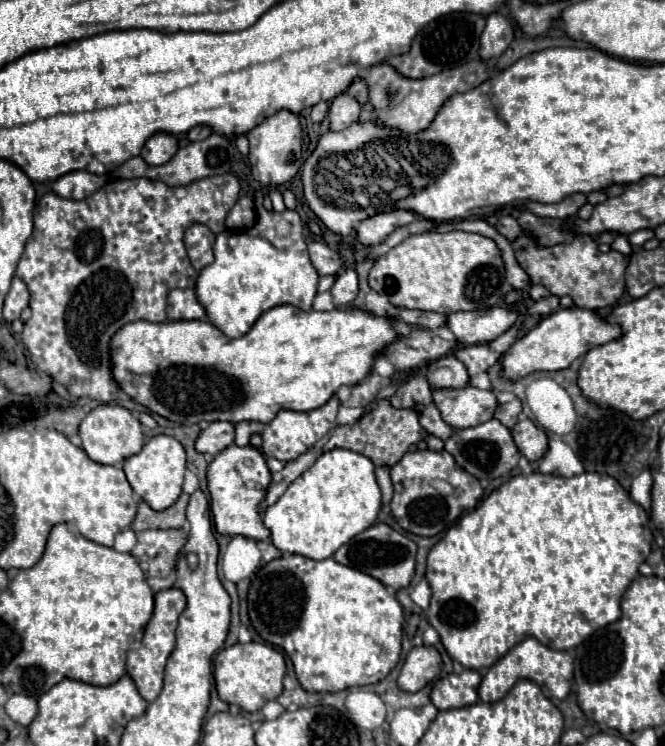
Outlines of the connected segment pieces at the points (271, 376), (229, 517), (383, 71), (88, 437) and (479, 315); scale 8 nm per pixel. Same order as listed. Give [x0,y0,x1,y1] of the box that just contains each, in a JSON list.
[[110,304,396,424],[206,444,272,540],[364,60,488,134],[80,404,144,464],[446,308,516,344]]

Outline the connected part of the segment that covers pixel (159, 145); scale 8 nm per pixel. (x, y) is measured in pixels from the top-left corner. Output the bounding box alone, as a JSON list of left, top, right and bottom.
[140,132,178,166]

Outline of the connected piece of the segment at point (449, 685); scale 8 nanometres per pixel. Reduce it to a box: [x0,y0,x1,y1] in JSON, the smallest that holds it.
[430,670,482,710]

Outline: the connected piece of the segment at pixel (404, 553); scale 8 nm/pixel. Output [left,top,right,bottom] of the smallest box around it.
[334,522,416,590]

